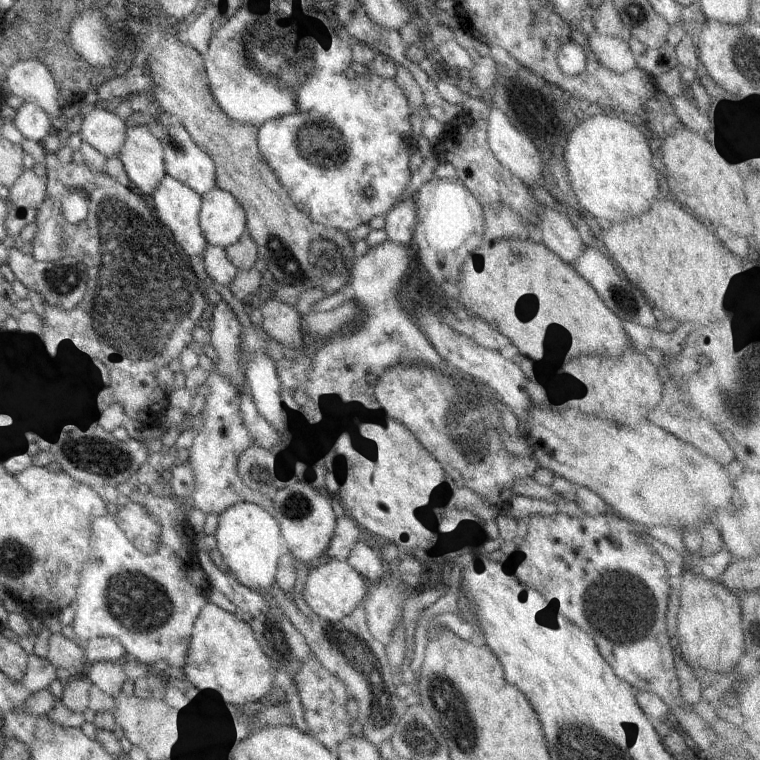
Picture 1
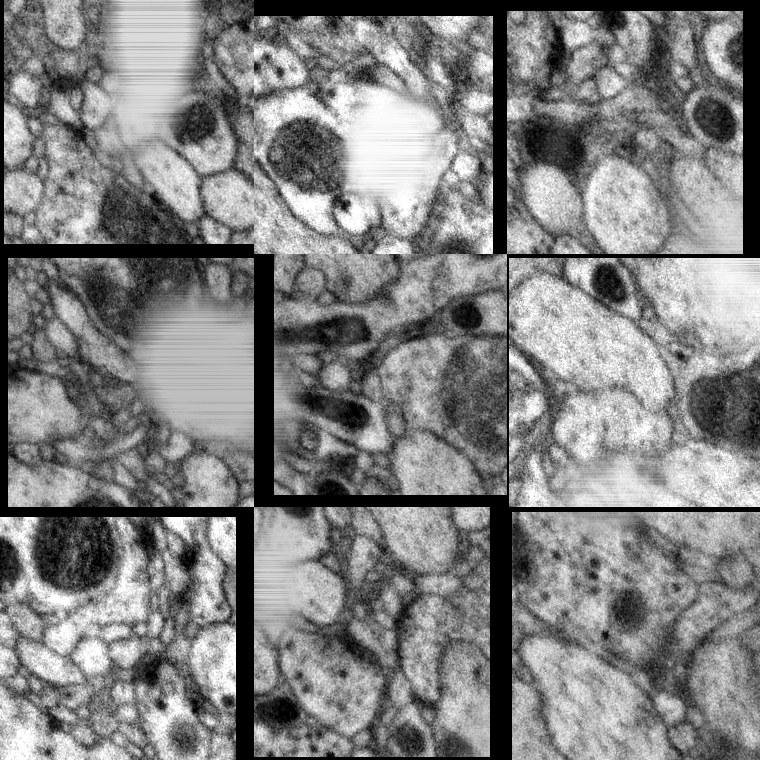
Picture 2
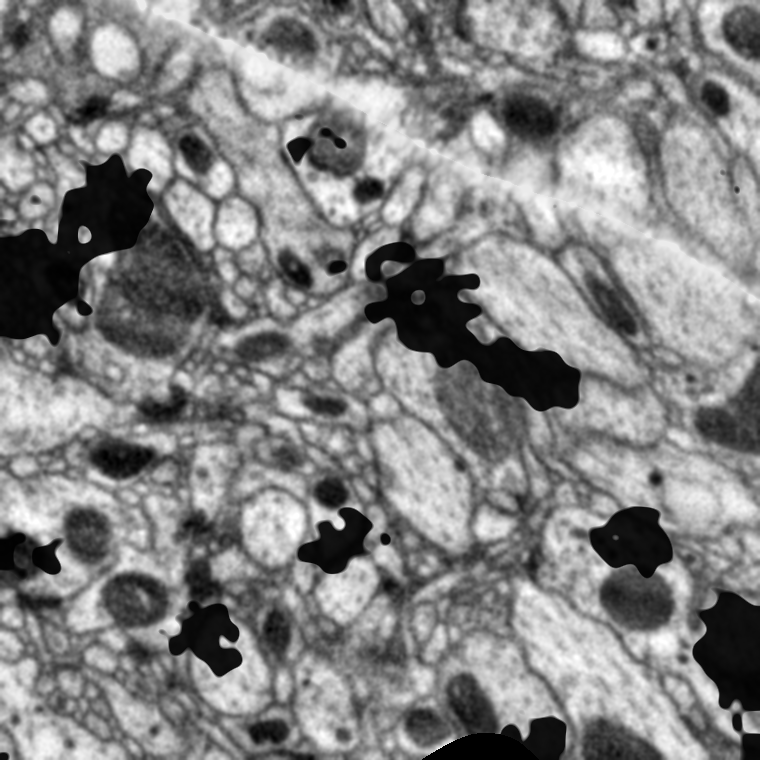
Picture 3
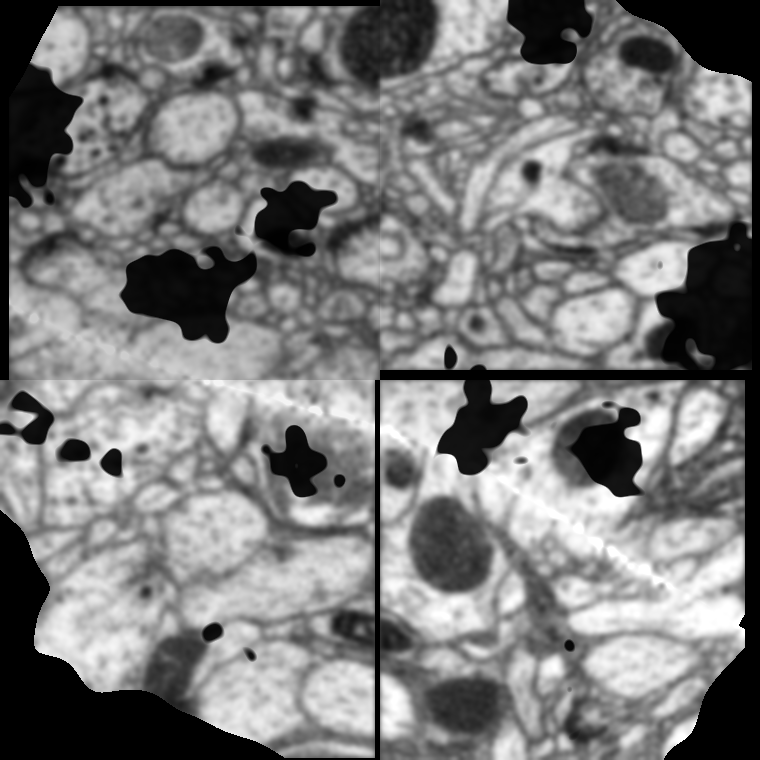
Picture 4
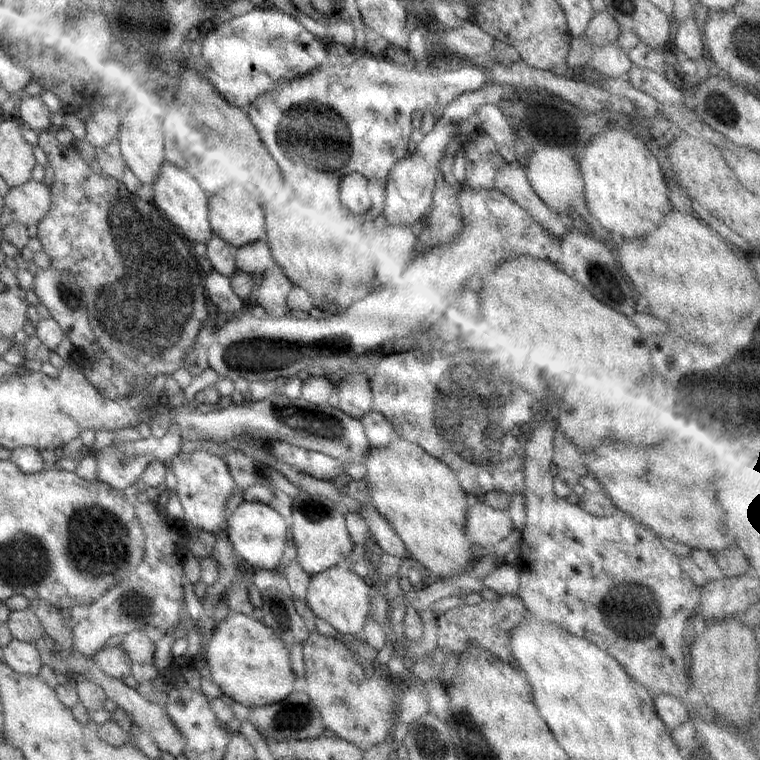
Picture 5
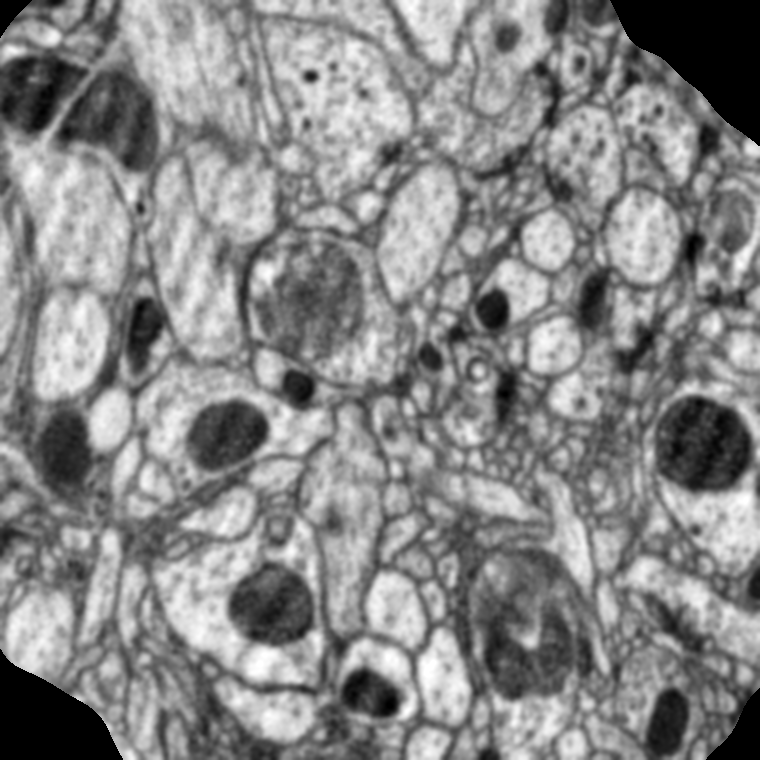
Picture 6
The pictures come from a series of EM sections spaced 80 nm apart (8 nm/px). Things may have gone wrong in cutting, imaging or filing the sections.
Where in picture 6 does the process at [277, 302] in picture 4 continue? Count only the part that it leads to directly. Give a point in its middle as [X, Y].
[455, 294]

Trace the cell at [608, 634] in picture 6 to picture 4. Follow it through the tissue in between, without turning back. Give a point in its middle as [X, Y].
[483, 171]

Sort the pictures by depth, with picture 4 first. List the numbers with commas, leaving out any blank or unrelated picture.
4, 6, 2, 5, 3, 1

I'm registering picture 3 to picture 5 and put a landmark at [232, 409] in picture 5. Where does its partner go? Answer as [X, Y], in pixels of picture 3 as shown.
[245, 396]

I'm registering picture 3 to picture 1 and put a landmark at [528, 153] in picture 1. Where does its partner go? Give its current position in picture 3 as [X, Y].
[505, 147]

